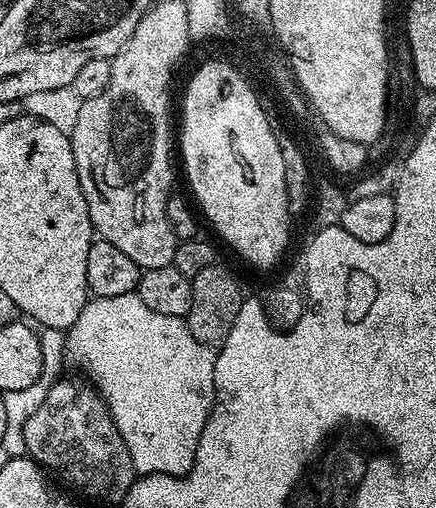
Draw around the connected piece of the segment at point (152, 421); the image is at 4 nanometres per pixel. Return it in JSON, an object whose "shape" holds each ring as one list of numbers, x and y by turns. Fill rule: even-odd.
{"shape":[[136,293,118,297,92,297,66,332,68,355,85,371,104,398,118,433,130,453,137,476,184,475,194,465,198,437,216,402,214,365,216,351,202,345,178,316,154,313]]}

